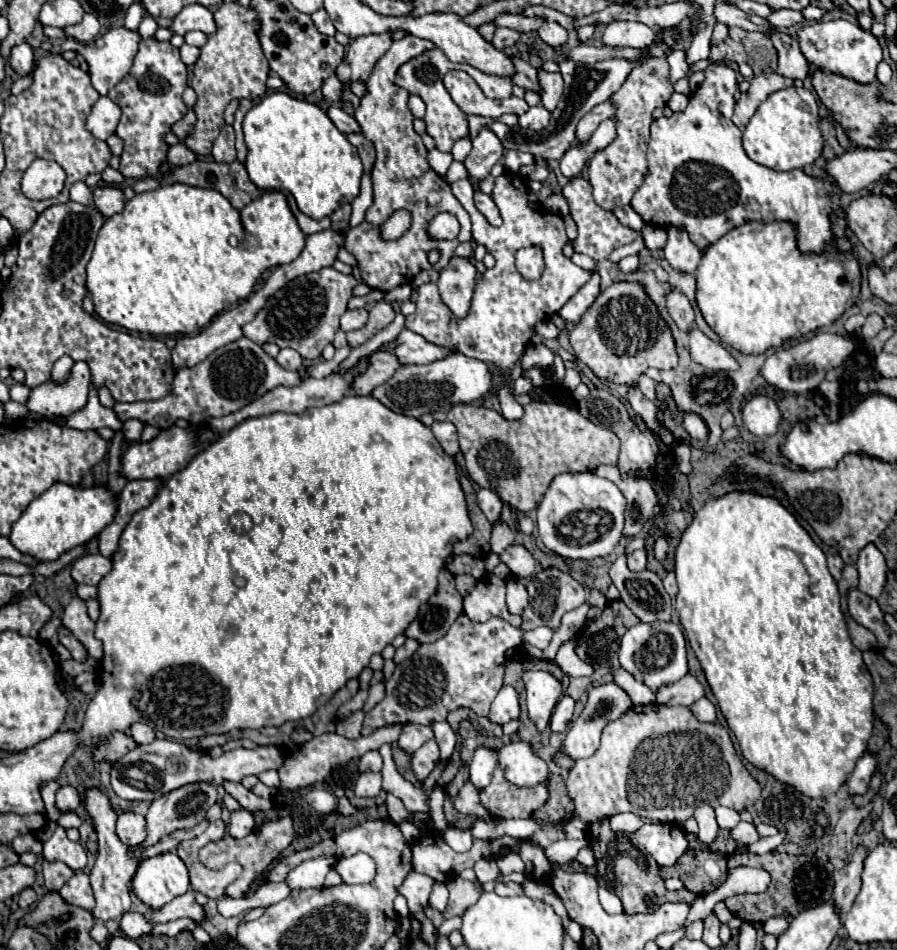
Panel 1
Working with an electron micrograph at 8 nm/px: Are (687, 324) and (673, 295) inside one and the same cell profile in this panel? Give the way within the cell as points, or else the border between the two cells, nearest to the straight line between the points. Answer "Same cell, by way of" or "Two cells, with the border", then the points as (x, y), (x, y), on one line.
Same cell, by way of (686, 307)

